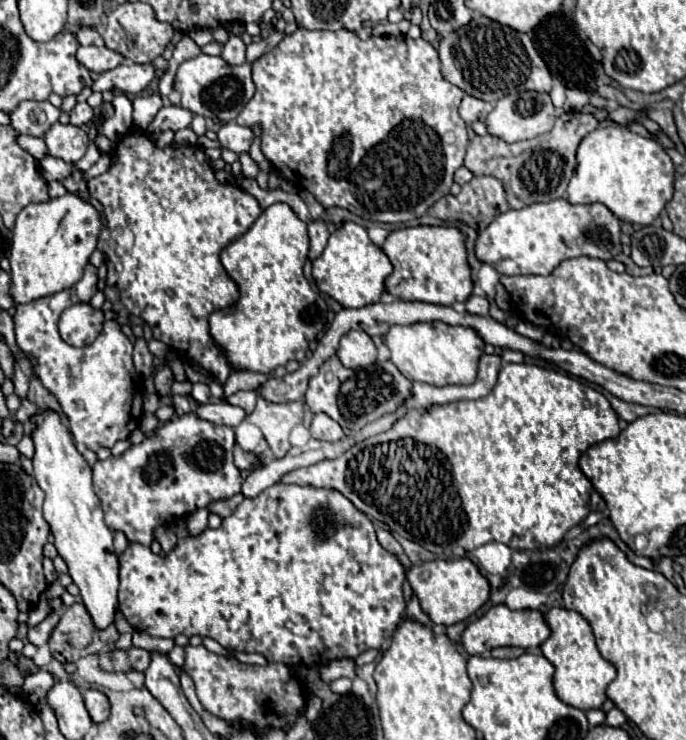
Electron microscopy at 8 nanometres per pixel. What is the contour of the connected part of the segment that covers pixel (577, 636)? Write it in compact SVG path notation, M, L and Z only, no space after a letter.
M547 609L545 611L545 623L551 629L551 635L545 643L541 643L543 657L555 667L553 685L555 693L561 701L567 705L573 705L581 711L599 709L603 705L605 689L615 679L615 667L601 657L595 645L593 631L585 617L581 617L577 611L567 609Z

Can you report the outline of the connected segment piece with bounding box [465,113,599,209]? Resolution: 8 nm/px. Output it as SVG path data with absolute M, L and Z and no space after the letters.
M565 113L557 121L557 125L531 141L507 143L495 135L477 135L465 155L465 167L475 175L493 175L505 185L505 195L511 209L521 209L539 201L553 201L565 197L569 179L577 167L575 151L585 135L597 129L599 121L591 113Z

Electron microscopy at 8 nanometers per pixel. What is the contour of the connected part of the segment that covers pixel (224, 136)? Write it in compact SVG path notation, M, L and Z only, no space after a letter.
M235 121L221 125L219 129L219 143L225 149L231 149L235 153L249 153L249 147L253 143L253 131L249 127L241 127Z

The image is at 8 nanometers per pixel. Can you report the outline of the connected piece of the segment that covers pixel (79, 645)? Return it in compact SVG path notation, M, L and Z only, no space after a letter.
M77 601L71 607L63 609L61 619L53 629L47 645L57 661L69 663L91 653L109 651L117 639L119 631L115 625L107 627L105 631L97 631L85 605Z

